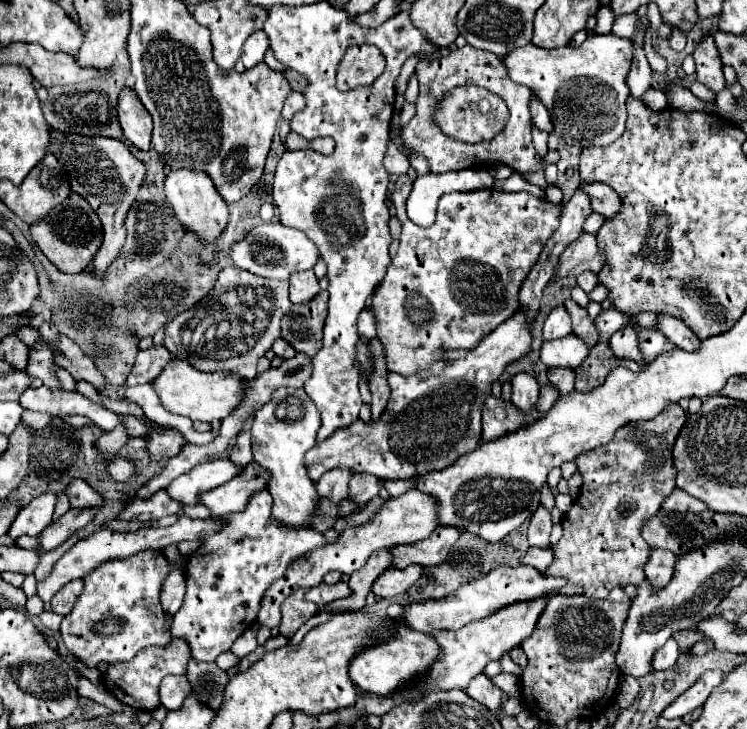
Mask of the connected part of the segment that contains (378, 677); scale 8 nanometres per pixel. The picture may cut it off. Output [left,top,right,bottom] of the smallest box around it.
[349,629,439,695]

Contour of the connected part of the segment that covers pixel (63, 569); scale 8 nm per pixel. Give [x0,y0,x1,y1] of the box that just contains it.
[37,517,223,603]

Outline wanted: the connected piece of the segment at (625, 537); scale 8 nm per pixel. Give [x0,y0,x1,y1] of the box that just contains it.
[545,403,685,599]

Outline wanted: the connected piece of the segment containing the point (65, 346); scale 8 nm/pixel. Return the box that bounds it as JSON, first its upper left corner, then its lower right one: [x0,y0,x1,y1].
[55,335,107,391]

